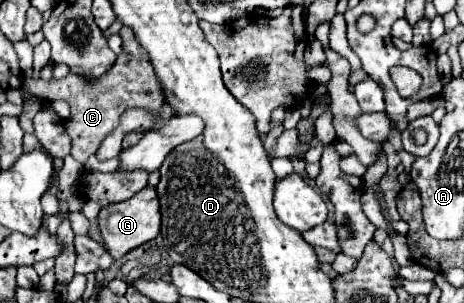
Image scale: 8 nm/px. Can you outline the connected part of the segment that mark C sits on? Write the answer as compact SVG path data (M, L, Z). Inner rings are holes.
M123 26L119 34L123 38L123 52L117 56L111 70L107 70L99 78L85 78L77 74L69 74L63 80L25 78L25 88L37 98L39 94L43 94L47 98L65 100L71 106L71 116L67 118L67 128L71 128L71 136L75 136L75 148L71 150L71 156L81 164L85 164L87 156L97 152L103 138L119 126L119 118L123 112L131 108L159 112L163 106L159 84L155 84L155 74L151 72L151 64L147 64L147 56L143 56L143 48L139 48L133 32L127 26Z

